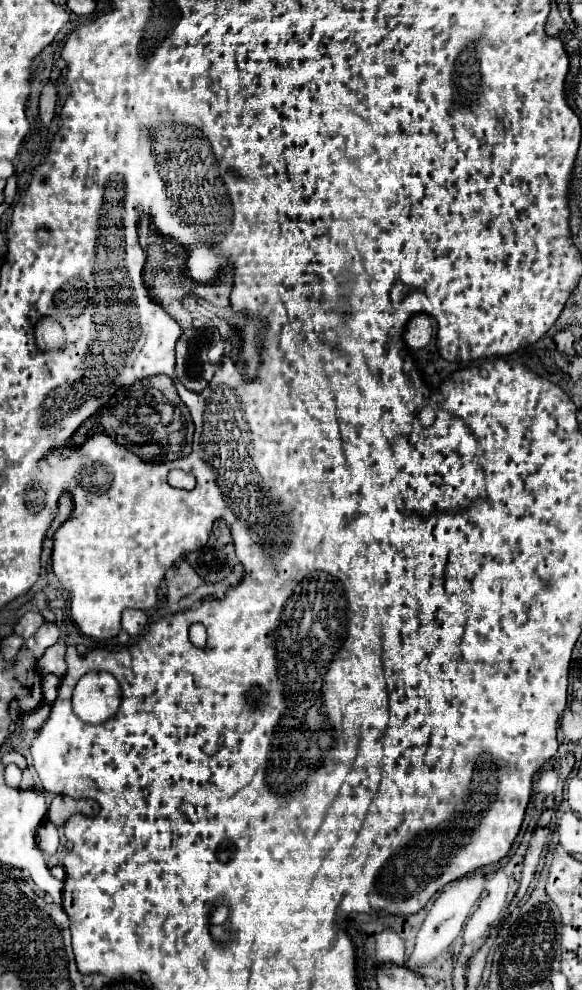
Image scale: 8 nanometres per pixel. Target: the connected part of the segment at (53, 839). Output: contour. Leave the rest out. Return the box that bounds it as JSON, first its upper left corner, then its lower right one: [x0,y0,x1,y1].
[36,820,58,854]

